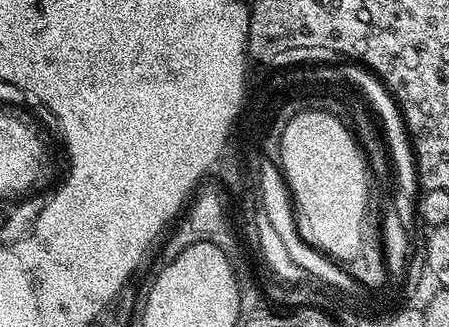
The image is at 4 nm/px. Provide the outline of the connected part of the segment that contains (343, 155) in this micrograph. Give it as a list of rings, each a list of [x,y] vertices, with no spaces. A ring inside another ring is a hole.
[[[324,111],[301,112],[282,132],[279,164],[289,181],[299,234],[338,262],[346,262],[359,248],[361,203],[365,200],[361,153],[350,125]]]

